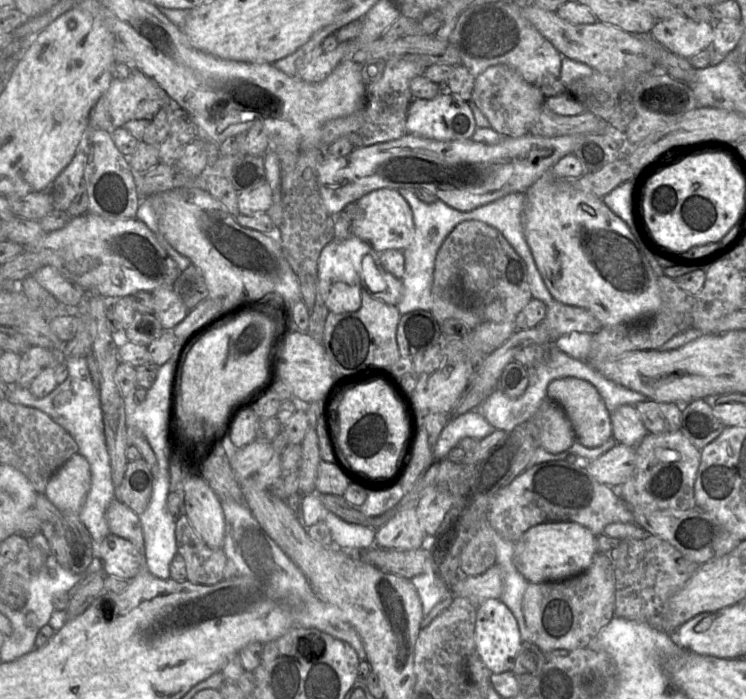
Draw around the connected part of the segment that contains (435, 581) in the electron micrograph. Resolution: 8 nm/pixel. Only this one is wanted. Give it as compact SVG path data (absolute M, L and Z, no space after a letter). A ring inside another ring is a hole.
M423 573L410 579L414 585L423 609L423 615L428 614L431 609L444 599L454 596L438 573Z

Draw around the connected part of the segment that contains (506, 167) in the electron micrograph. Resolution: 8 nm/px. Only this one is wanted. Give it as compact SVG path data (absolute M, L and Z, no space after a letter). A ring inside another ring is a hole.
M406 133L388 142L355 147L346 156L325 154L317 173L319 193L324 207L333 215L381 188L425 190L452 208L471 211L508 194L525 193L562 157L573 152L575 138L527 133L490 145L471 138L439 141Z

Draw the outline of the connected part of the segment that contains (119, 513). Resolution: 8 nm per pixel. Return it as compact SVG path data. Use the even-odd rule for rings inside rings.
M114 499L108 506L105 516L111 534L129 540L143 552L144 536L139 515L120 500Z

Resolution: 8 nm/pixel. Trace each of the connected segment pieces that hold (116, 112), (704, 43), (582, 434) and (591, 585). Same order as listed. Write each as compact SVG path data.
M131 66L131 71L126 78L112 79L107 90L93 106L88 119L87 132L102 129L112 133L127 121L134 119L151 120L161 108L169 106L170 101L172 101L171 98L154 79Z
M686 17L661 19L657 20L648 36L671 53L688 59L711 48L712 25Z
M575 377L555 379L547 387L547 398L565 411L573 426L576 440L583 446L598 447L612 438L611 413L596 387L590 382Z
M597 552L591 566L577 576L554 582L529 582L523 596L522 613L528 630L533 634L533 643L543 652L588 647L615 617L615 577L609 558Z

